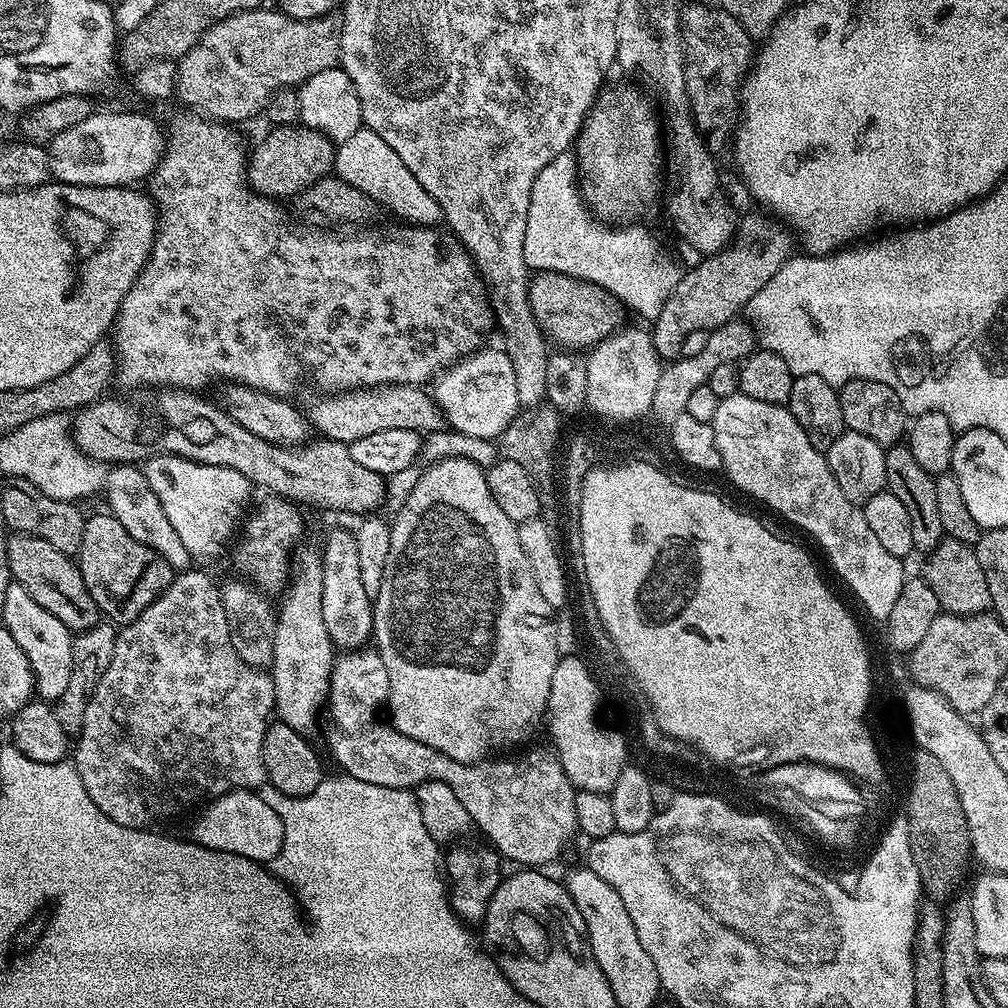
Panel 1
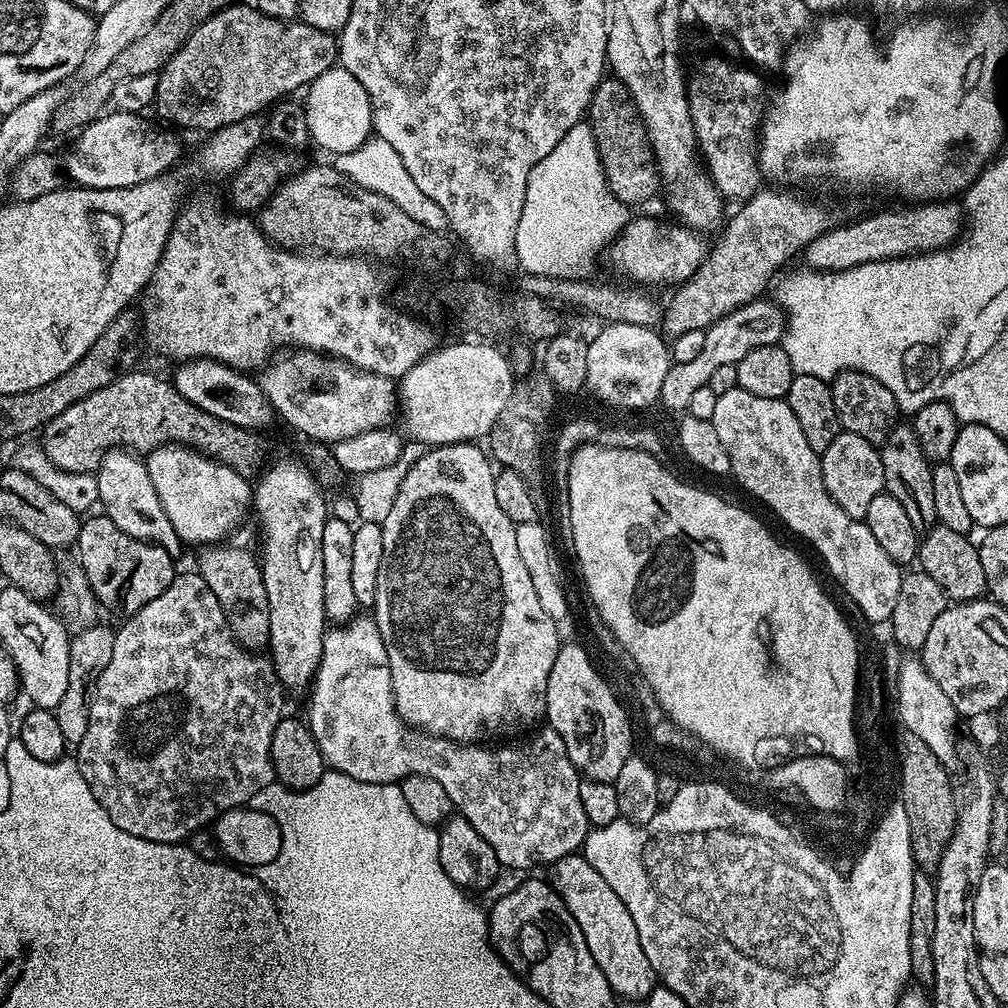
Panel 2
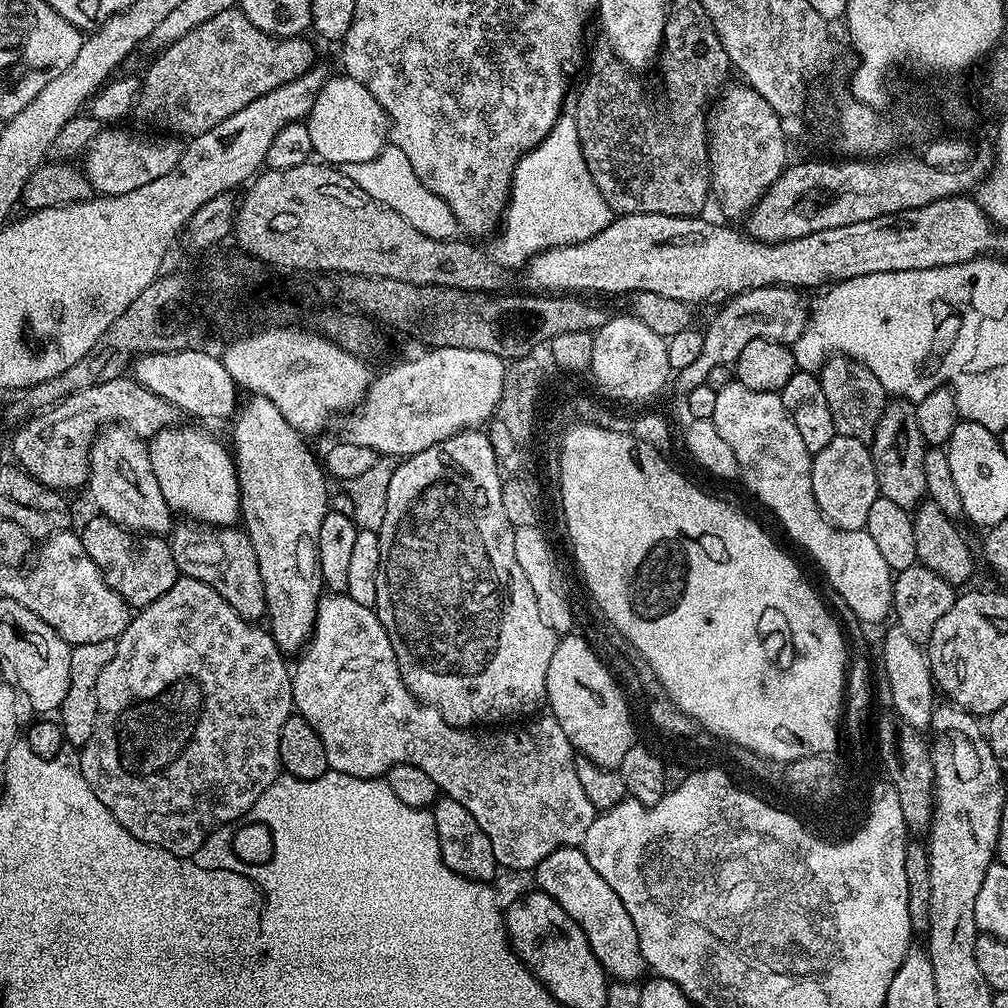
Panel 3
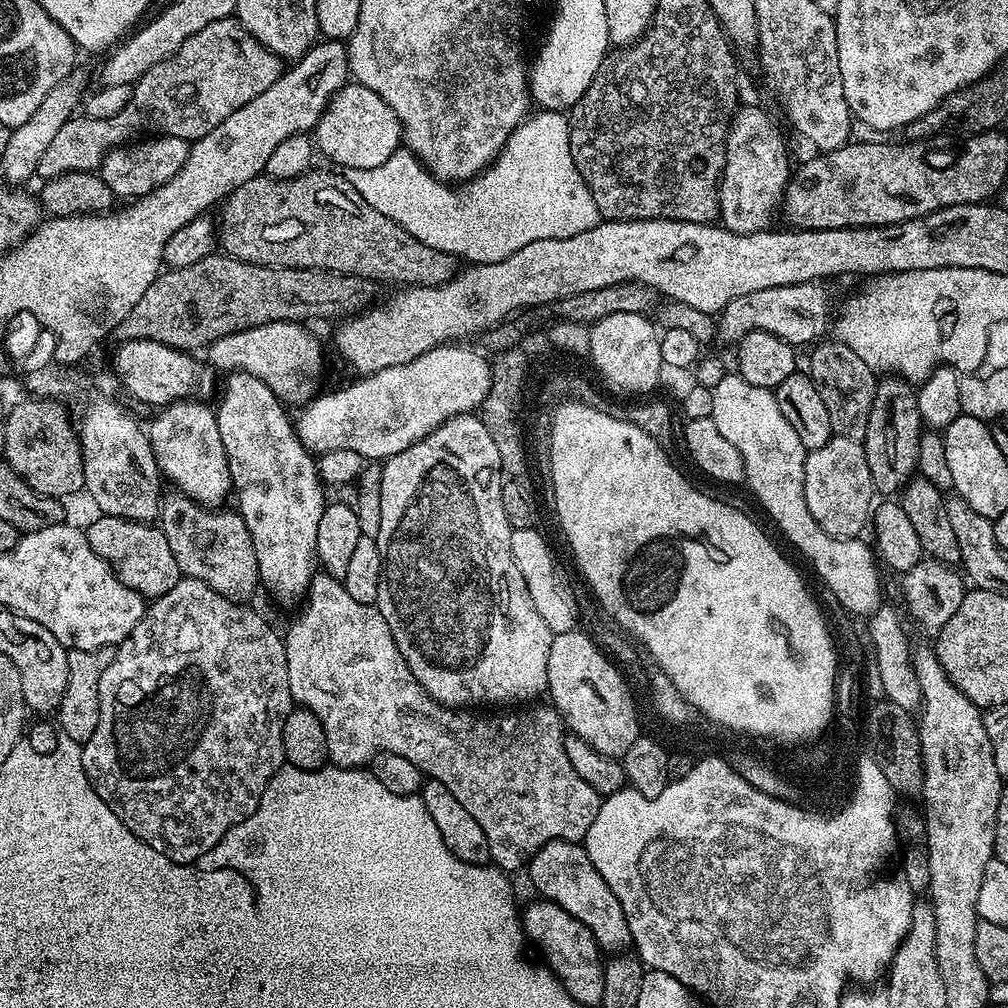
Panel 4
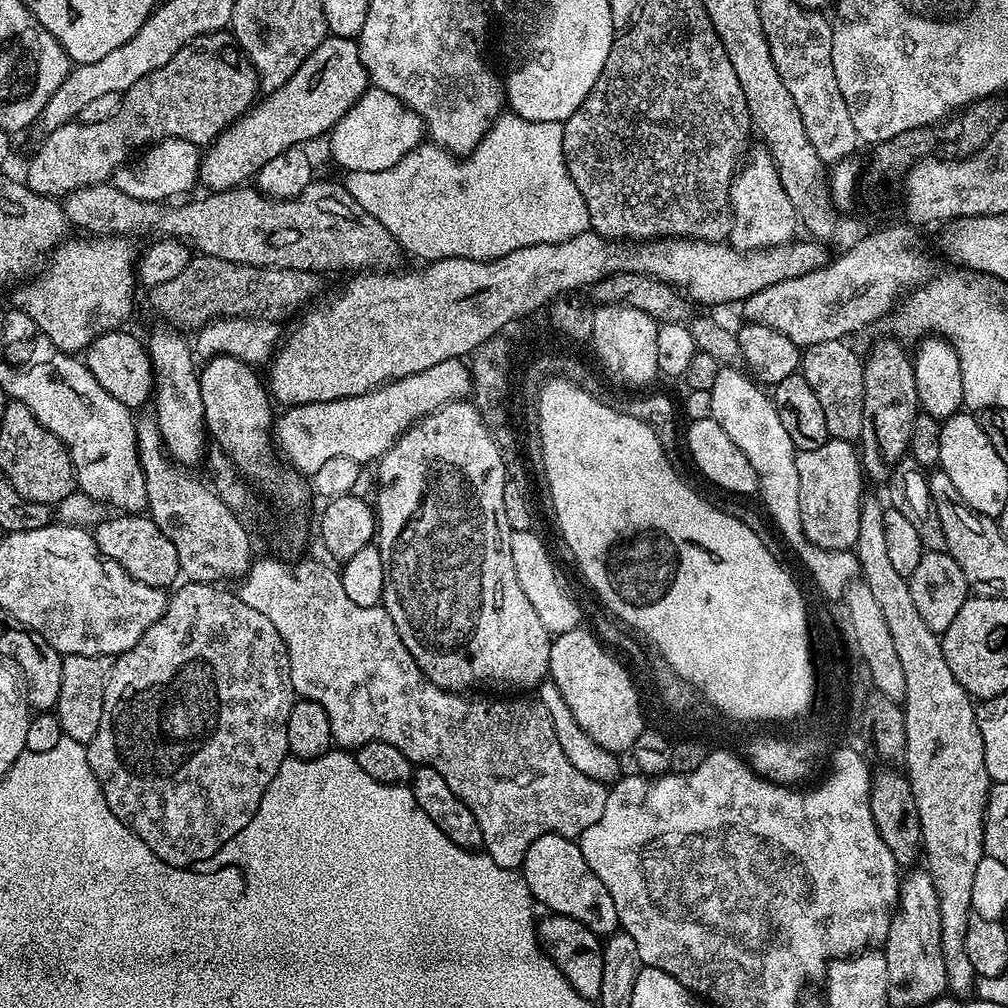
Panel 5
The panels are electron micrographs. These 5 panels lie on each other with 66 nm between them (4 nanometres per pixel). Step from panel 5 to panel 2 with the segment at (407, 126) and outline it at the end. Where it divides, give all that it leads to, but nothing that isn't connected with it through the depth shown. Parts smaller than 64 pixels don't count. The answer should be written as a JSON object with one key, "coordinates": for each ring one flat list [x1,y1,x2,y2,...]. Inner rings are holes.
{"coordinates":[[342,66,328,68,308,85,303,101,310,140,332,156,349,153,365,143,373,133,369,95,358,78]]}

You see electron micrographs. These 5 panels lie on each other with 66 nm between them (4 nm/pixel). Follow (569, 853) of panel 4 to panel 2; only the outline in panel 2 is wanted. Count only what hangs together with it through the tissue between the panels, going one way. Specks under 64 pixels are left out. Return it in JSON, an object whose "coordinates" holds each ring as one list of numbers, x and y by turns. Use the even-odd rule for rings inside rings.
{"coordinates":[[583,854,562,857,551,865,550,872,552,889,562,898,562,902,566,902,566,910,574,914,574,922,582,926,586,946,590,954,594,954,598,970,606,974,606,982,610,982,613,993,622,1000,647,1000,658,984,656,971,642,950,642,942,638,942,638,926,634,926,634,918,630,918,622,899,610,890,606,880]]}

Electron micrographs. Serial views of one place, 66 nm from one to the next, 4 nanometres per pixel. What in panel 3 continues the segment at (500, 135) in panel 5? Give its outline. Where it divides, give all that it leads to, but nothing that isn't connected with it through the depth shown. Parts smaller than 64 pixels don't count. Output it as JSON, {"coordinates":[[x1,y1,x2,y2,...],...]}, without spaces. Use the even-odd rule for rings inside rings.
{"coordinates":[[564,114,550,134,546,134,538,146,525,152,516,163,512,195,502,217,504,233,493,242,490,255,503,268,520,270,539,252,567,244,581,244,601,232,613,219,611,206,606,198,602,198,586,166,578,142,575,115],[395,146,383,147,380,153,376,157,370,158,369,161,343,165,342,171,346,178,350,178,350,182,354,182,362,190,366,190,366,194,370,194,370,198,374,198,380,204,385,204,390,210,402,214,402,218,406,218,406,222,410,222,410,226,414,226,414,230,426,234,426,238,451,240,457,235,458,225,450,206,446,206,446,202,442,202,442,198,438,198,438,194,434,194,430,190,426,190,426,186,422,186,422,182,414,174,406,154,402,154,402,150,398,150]]}

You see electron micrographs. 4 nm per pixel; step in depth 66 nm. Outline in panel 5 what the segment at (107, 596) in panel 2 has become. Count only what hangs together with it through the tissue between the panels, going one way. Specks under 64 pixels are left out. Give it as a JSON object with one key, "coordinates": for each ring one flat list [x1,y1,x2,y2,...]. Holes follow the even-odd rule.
{"coordinates":[[148,514,109,515,95,525,94,535,98,550,102,550,104,556,118,562,118,566,126,569,131,576,138,578,138,582,167,589,168,584,175,585,181,579,178,553,173,542,170,542]]}

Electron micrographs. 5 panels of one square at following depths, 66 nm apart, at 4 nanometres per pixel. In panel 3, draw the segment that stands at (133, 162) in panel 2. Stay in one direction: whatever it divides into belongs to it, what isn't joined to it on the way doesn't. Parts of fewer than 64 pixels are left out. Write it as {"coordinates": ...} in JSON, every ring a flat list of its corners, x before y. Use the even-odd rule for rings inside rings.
{"coordinates":[[108,126,97,131,86,151,83,153,82,171,87,176,93,189,102,196,130,194,130,190,138,190,138,186,146,186,146,182,154,182,154,178,162,178,162,174,170,174,174,166,178,166,178,158,182,158,184,144,172,134,152,134,143,136,140,132,127,132,124,126]]}

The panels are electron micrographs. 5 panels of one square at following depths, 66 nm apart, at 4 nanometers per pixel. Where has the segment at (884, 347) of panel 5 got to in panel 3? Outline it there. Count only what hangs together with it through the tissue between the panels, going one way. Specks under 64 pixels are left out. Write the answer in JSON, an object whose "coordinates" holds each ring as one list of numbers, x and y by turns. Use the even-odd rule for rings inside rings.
{"coordinates":[[899,398,889,399,882,410,882,418,872,435,870,447,880,494,890,498,890,502,903,508,919,509,928,494,926,473,922,467,926,445,922,438,922,430,918,430,916,406,913,401]]}

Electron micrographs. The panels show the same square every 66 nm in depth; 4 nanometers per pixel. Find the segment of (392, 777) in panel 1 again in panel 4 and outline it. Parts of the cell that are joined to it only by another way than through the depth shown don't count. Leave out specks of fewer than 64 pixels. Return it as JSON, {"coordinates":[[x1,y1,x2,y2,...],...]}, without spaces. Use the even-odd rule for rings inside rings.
{"coordinates":[[327,574,313,575,312,584,308,587,304,602,304,609,297,614,296,621,289,626,288,632,283,633,286,666,290,670,290,694,299,707,310,709,318,718,318,722,322,722,322,730,326,730,328,759,335,767,364,768,371,765,373,759,381,752,402,754,402,758,410,758,410,762,414,762,414,766,418,766,425,777,442,782,442,786,447,786,450,794,454,794,454,798,458,798,458,802,462,802,462,806,466,806,466,810,470,810,470,814,474,814,474,818,478,818,478,826,482,826,488,839,492,855,491,863,508,874,512,874,515,868,523,869,531,860,532,855,552,840,583,841,599,812,602,797,596,793,594,786,582,782,582,778,578,778,578,770,574,770,574,766,570,766,570,758,566,758,566,746,564,745,566,732,562,727,560,714,555,708,532,706,527,710,509,711,512,712,509,716,475,716,475,711,472,710,446,708,437,700,433,700,432,696,414,678,414,674,410,674,410,666,406,666,406,662,390,634,390,626,386,626,386,618,382,618,382,614,373,605,354,602,354,598,350,598,350,594,346,594,341,581]]}

